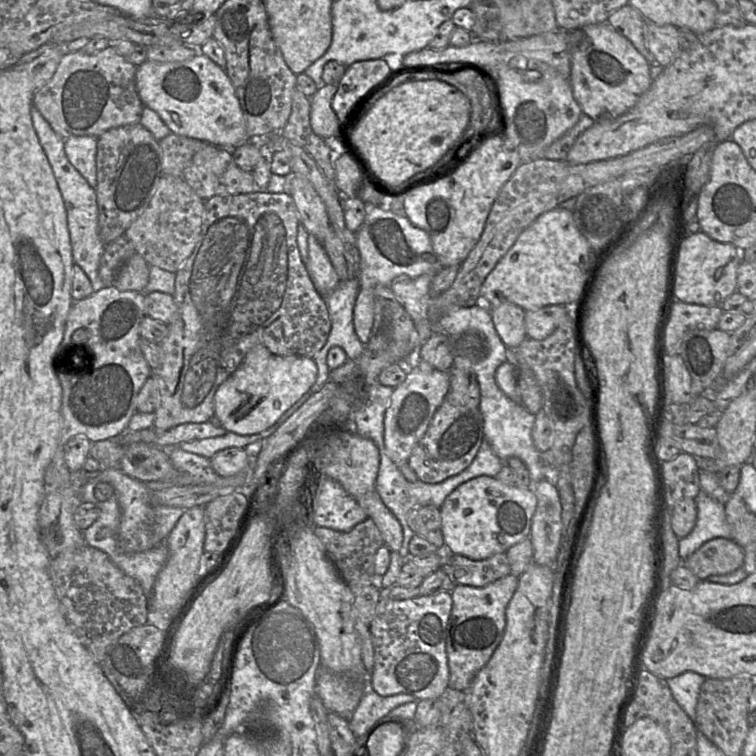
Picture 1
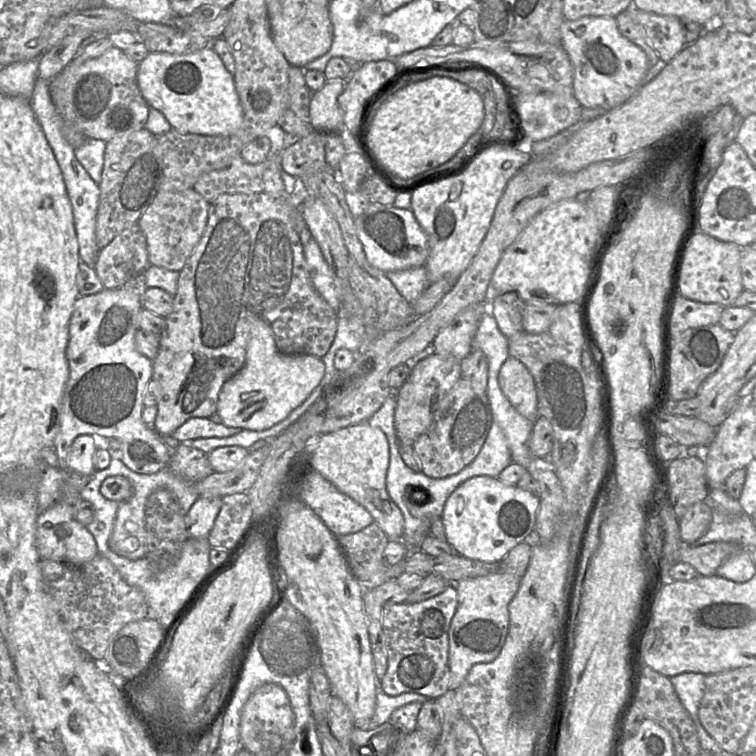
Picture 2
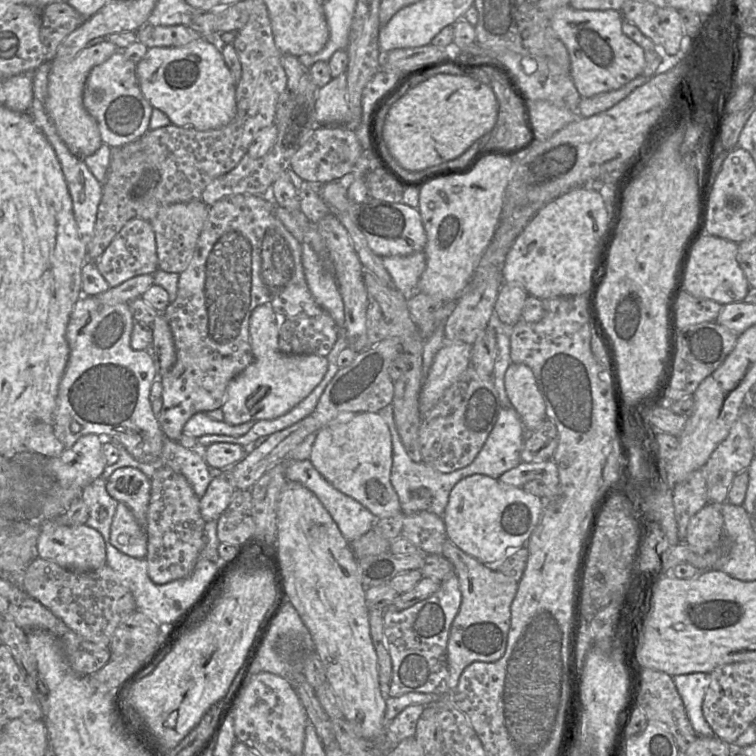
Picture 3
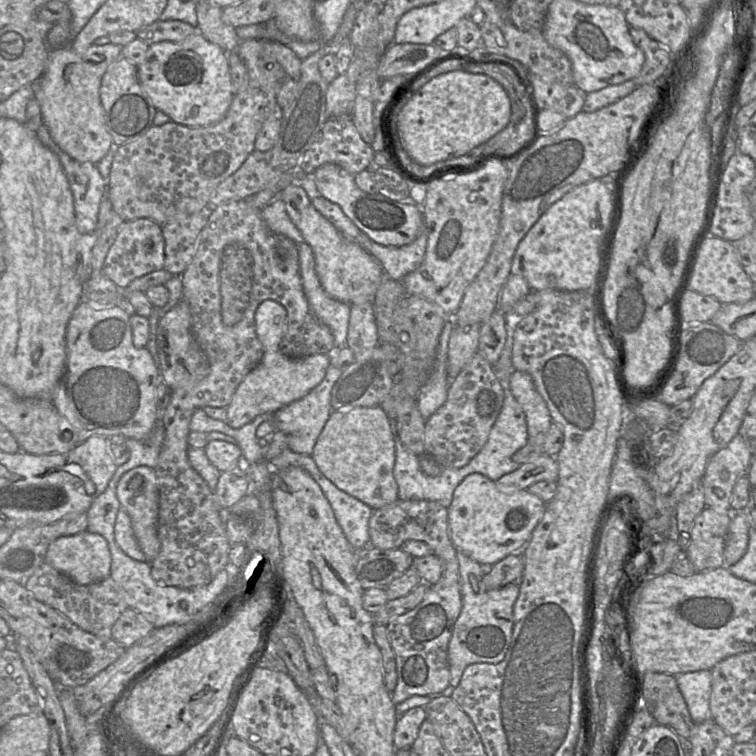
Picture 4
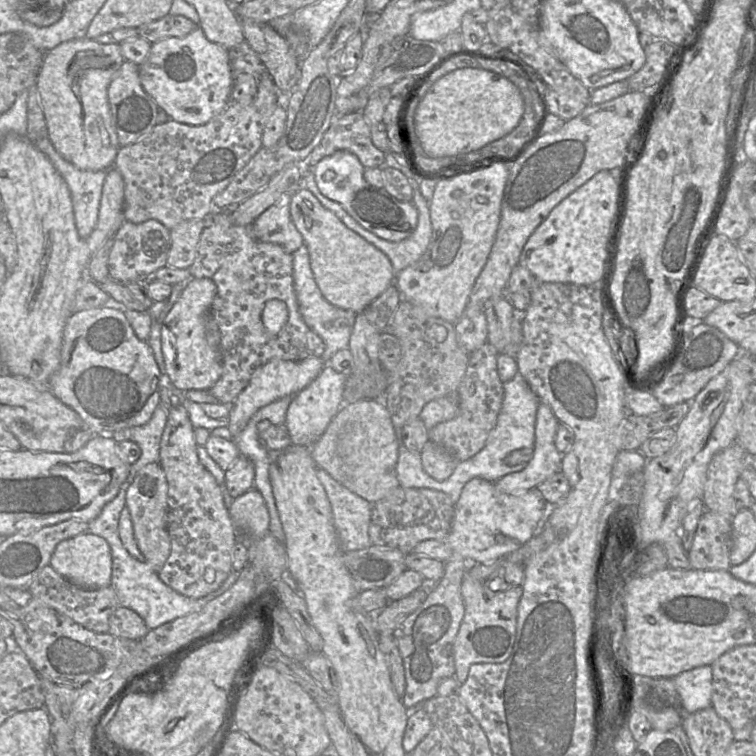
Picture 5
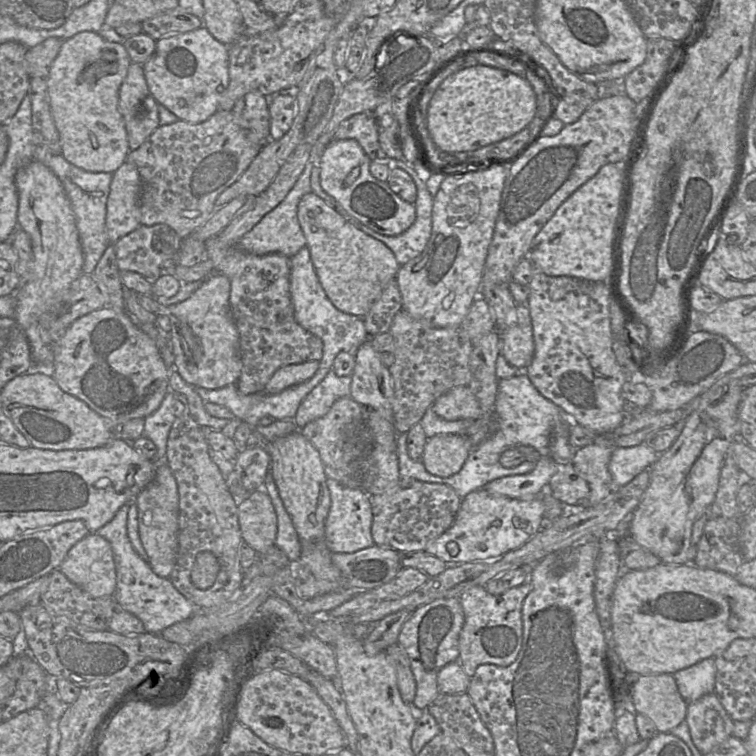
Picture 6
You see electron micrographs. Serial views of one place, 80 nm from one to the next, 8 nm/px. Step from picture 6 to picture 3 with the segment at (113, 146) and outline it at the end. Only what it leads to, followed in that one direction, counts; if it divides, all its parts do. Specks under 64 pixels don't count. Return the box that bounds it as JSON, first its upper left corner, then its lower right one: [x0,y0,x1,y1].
[46,39,119,160]

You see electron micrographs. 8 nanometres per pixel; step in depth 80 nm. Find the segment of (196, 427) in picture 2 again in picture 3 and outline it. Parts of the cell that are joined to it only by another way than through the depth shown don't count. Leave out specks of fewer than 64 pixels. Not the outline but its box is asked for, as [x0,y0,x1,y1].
[182,412,255,438]

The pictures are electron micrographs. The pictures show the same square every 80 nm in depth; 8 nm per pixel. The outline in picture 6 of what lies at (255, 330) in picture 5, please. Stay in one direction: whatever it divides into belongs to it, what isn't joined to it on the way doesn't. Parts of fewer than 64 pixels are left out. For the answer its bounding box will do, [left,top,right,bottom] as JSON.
[203,236,323,394]

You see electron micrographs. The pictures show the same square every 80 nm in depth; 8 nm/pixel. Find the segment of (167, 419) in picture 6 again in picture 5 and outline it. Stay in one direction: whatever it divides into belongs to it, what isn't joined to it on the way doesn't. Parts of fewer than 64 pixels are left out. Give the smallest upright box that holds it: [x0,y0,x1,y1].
[125,403,168,482]

